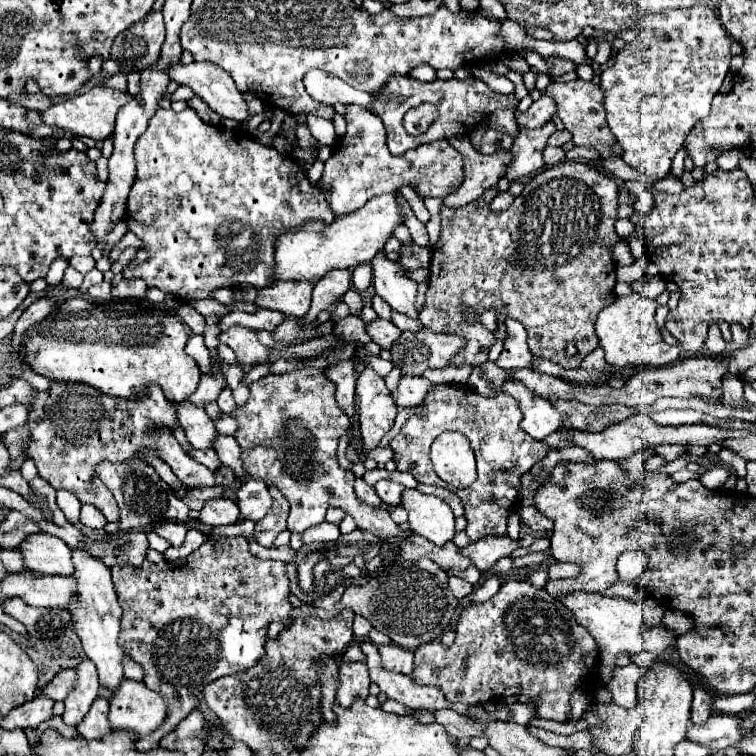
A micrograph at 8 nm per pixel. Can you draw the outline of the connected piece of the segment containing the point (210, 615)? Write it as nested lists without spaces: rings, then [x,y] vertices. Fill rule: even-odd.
[[[208,535],[206,543],[186,559],[162,563],[144,561],[138,569],[132,565],[116,565],[112,569],[112,583],[122,607],[122,649],[126,649],[130,657],[142,665],[146,687],[160,693],[168,705],[166,721],[150,733],[150,737],[140,737],[136,741],[138,751],[154,749],[160,737],[170,733],[170,729],[174,729],[198,707],[200,701],[196,695],[202,685],[254,667],[264,657],[268,623],[290,621],[288,613],[292,605],[288,603],[290,587],[286,579],[286,563],[254,557],[248,551],[248,541],[244,537]]]

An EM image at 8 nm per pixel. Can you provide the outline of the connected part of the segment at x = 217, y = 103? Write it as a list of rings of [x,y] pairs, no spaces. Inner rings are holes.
[[[176,63],[176,65],[170,65],[166,73],[170,73],[170,79],[176,81],[178,85],[190,87],[218,115],[236,119],[240,123],[244,123],[250,117],[246,109],[246,101],[242,99],[242,93],[236,89],[228,73],[218,65]]]

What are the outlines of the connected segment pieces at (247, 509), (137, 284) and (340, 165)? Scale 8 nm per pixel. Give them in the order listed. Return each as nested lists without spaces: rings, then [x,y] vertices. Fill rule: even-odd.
[[[248,479],[238,489],[238,507],[242,517],[250,521],[260,521],[272,507],[272,497],[268,493],[268,485],[258,479]]]
[[[122,279],[118,285],[112,285],[114,297],[146,297],[148,285],[144,281],[126,281]]]
[[[346,105],[344,119],[346,135],[334,141],[332,155],[324,163],[322,175],[322,183],[330,185],[330,207],[336,215],[352,213],[364,207],[372,197],[398,191],[402,185],[410,185],[422,197],[444,197],[452,187],[462,185],[462,155],[446,139],[420,145],[394,157],[386,147],[384,125],[376,115],[364,107]]]

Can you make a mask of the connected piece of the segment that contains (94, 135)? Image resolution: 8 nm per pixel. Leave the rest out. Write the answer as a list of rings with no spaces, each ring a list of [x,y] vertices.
[[[96,85],[84,95],[74,95],[74,97],[54,103],[50,109],[42,111],[42,119],[46,121],[46,125],[54,125],[58,129],[72,131],[82,137],[90,137],[94,141],[98,141],[98,139],[104,141],[104,139],[112,137],[112,133],[114,133],[114,117],[118,113],[118,109],[122,105],[126,105],[130,99],[132,97],[128,93],[122,93],[118,89],[108,89],[104,85]]]

